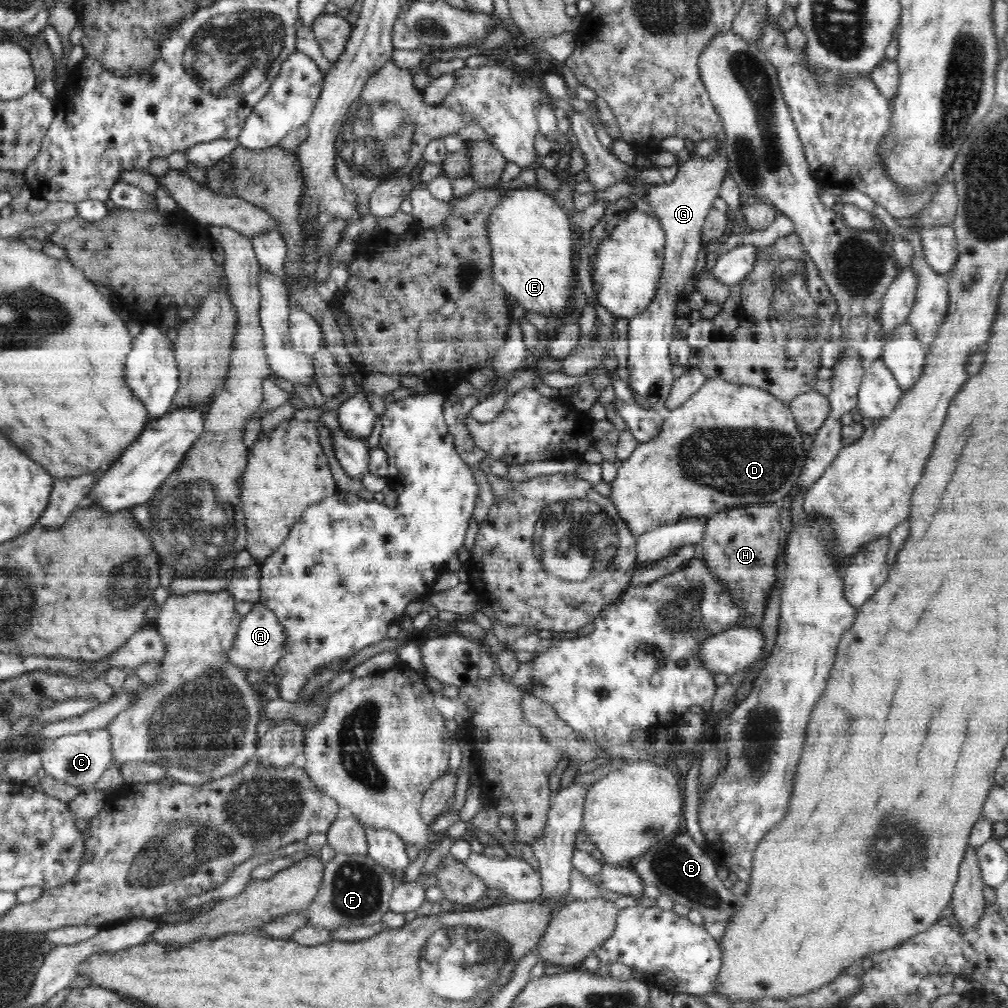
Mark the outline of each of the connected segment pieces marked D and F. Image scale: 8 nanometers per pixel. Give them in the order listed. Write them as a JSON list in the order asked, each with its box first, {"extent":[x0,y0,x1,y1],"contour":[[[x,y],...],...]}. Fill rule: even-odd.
[{"extent":[609,377,805,538],"contour":[[[720,377],[712,378],[706,380],[680,407],[667,411],[662,430],[660,430],[658,436],[655,436],[652,440],[647,440],[645,443],[638,443],[632,454],[621,462],[621,466],[617,468],[614,481],[610,483],[612,492],[610,492],[609,499],[617,508],[618,514],[622,517],[624,524],[627,524],[627,527],[633,532],[636,538],[642,536],[644,532],[650,532],[654,528],[666,526],[666,524],[672,524],[682,519],[699,516],[709,518],[721,510],[742,505],[780,505],[782,498],[788,496],[796,482],[799,482],[799,476],[803,469],[802,466],[805,463],[805,458],[801,450],[802,446],[804,446],[802,433],[796,427],[796,421],[794,420],[792,411],[789,409],[788,403],[778,400],[778,398],[772,396],[769,392],[755,386],[728,382]]]},{"extent":[305,853,396,931],"contour":[[[336,853],[325,862],[318,892],[305,911],[307,924],[329,931],[340,926],[376,924],[389,911],[390,897],[396,885],[396,874],[378,864],[372,856]]]}]

